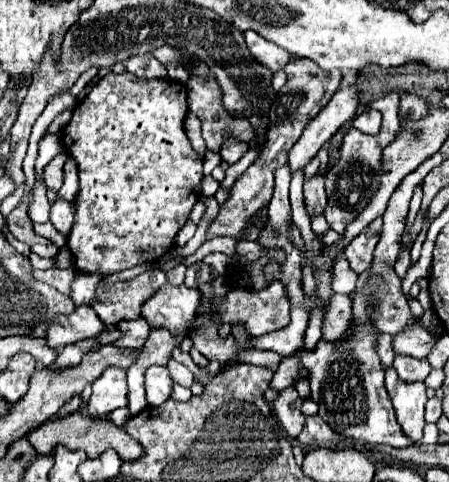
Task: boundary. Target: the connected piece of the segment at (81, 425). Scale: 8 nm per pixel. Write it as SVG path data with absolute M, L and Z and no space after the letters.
M83 412L71 414L71 416L61 418L61 420L49 420L49 422L45 422L43 426L35 428L35 430L27 436L27 440L31 442L31 446L33 446L37 452L45 452L45 454L49 454L49 452L51 452L55 446L59 446L59 444L67 446L69 450L83 450L89 458L97 458L101 452L113 448L113 450L121 456L121 460L133 462L135 458L141 458L143 452L145 452L137 440L133 440L123 428L115 426L111 420L107 420L107 418L97 418L97 416L85 416Z

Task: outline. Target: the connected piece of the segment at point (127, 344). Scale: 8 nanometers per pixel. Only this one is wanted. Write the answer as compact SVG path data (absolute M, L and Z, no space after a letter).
M143 318L123 320L117 326L123 332L123 336L113 342L117 348L123 348L123 350L141 350L143 348L143 344L149 336L149 324Z

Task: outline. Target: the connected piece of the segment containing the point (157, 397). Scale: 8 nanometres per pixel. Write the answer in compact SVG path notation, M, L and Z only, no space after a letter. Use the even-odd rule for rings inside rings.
M151 366L145 374L145 388L149 406L161 406L163 402L167 402L173 392L173 380L167 366Z

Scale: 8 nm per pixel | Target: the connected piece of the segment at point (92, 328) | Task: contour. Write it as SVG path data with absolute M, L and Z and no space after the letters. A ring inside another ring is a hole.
M75 306L71 314L59 314L53 318L45 332L45 344L57 350L83 338L95 338L101 330L105 330L105 326L99 322L99 316L91 306Z

